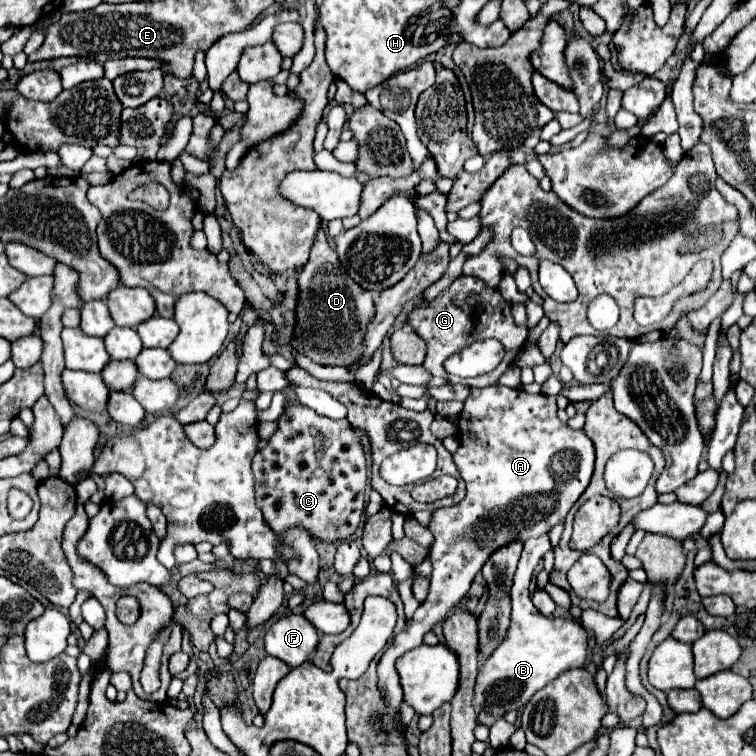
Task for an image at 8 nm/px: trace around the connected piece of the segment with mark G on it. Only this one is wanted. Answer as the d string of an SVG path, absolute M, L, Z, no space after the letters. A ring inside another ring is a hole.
M460 276L456 278L446 290L442 290L434 300L422 300L410 314L408 314L408 324L412 326L412 330L426 342L428 352L426 352L426 360L424 360L424 368L432 374L432 376L440 376L444 380L448 380L450 384L468 384L471 388L482 388L492 386L498 382L500 374L516 360L520 348L526 342L528 336L528 328L526 326L518 326L512 318L512 308L510 302L506 302L502 298L502 294L496 288L486 286L480 278L476 276ZM478 338L496 338L506 346L506 356L500 362L498 370L477 376L474 378L461 378L458 376L446 374L444 372L444 360L454 354L454 350L462 350L464 346L476 342Z

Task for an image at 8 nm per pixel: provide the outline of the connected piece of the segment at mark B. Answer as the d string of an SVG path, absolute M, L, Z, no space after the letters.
M548 534L524 542L524 550L512 586L512 618L508 636L498 644L492 656L478 670L474 688L474 708L488 712L494 718L510 710L522 710L524 704L530 700L530 696L534 696L540 688L552 682L560 672L584 666L588 656L588 636L582 624L574 622L572 618L542 616L528 596L528 584L532 572L548 550L550 550Z

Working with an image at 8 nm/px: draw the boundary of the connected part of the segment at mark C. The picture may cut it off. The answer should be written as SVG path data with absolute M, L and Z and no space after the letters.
M298 402L288 404L284 414L278 418L278 430L270 438L270 444L256 452L252 472L256 480L256 504L276 532L290 526L304 526L316 540L342 542L348 540L358 528L366 498L366 458L360 446L360 434L348 424L348 420L320 416L312 408Z

